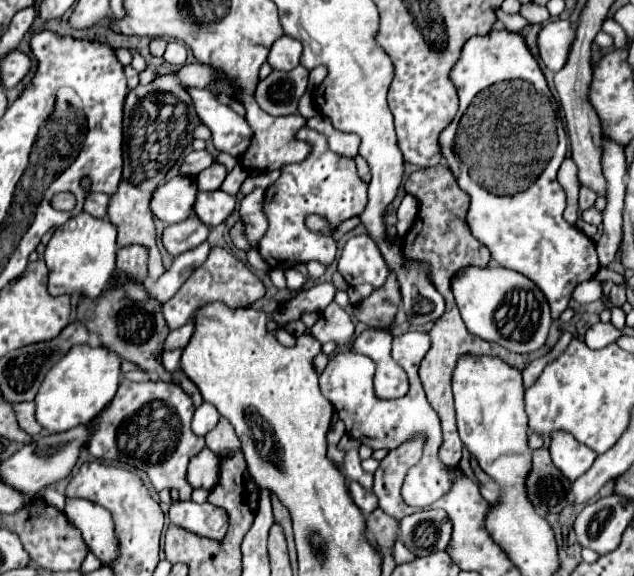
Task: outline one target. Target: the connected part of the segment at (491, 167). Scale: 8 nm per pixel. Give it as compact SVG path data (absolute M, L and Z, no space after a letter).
M493 29L485 37L471 37L465 41L461 57L457 59L457 65L453 65L449 79L459 93L459 111L441 131L439 149L453 171L457 185L471 197L465 219L471 235L491 251L491 259L495 259L501 267L533 279L549 301L551 317L559 319L571 301L573 289L595 277L599 261L591 237L563 219L565 191L555 179L567 153L567 135L559 113L551 105L553 95L547 87L545 75L521 33Z

